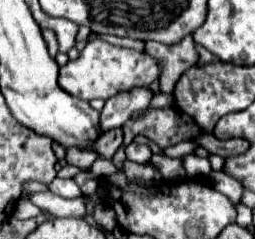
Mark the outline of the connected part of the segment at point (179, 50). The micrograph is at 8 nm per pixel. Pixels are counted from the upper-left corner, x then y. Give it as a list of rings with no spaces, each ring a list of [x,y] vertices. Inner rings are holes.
[[[191,34],[177,44],[161,44],[149,40],[145,42],[145,52],[153,54],[163,64],[163,74],[159,78],[159,91],[163,93],[173,92],[175,82],[181,78],[181,74],[199,64],[199,54],[195,50],[195,40]]]

